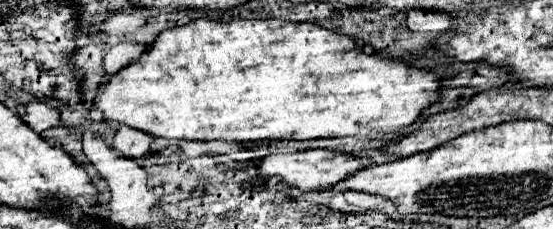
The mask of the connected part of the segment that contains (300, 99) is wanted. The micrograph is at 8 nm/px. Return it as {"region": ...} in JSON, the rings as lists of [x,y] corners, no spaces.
{"region":[[[197,19],[183,27],[165,29],[159,33],[159,37],[143,51],[143,55],[129,63],[127,67],[119,69],[115,75],[109,77],[107,83],[103,83],[93,99],[93,107],[103,113],[103,119],[109,123],[121,123],[133,129],[139,129],[143,133],[165,137],[165,139],[197,139],[197,141],[263,141],[263,139],[317,139],[317,137],[365,137],[365,135],[377,135],[387,131],[399,131],[407,125],[411,125],[419,113],[435,103],[439,99],[439,77],[431,71],[421,71],[407,67],[405,63],[365,55],[355,47],[355,41],[347,35],[333,33],[329,29],[323,29],[315,23],[291,23],[281,19],[267,19],[267,21],[245,21],[235,19],[229,23],[217,23],[211,19]]]}

